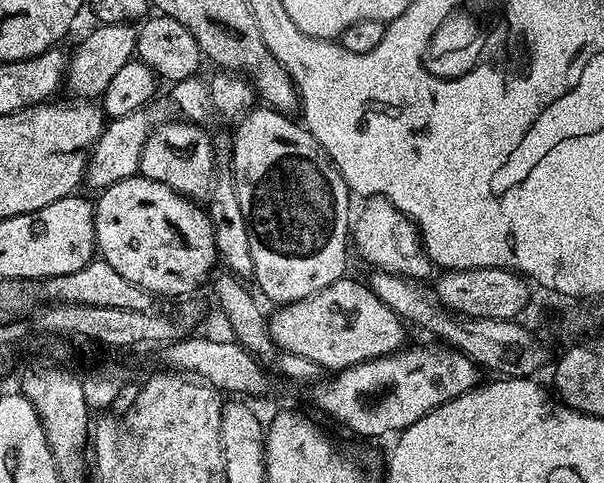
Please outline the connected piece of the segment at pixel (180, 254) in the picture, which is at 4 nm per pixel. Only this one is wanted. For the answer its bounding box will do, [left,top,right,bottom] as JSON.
[94,173,218,297]

